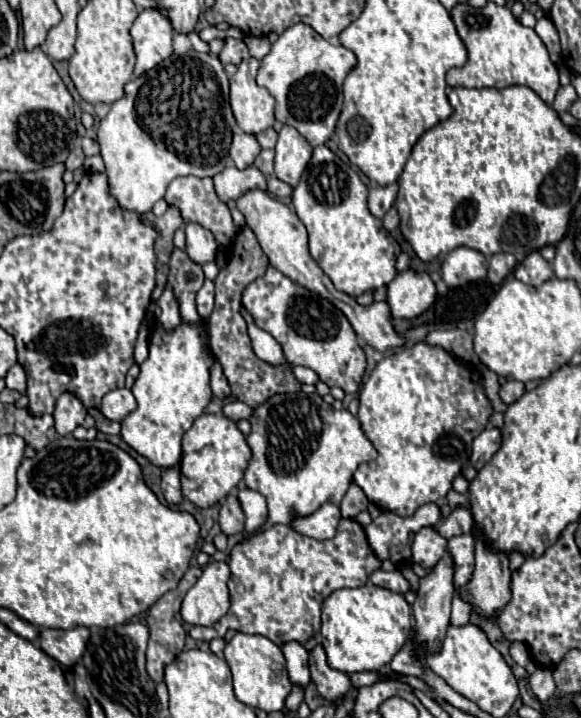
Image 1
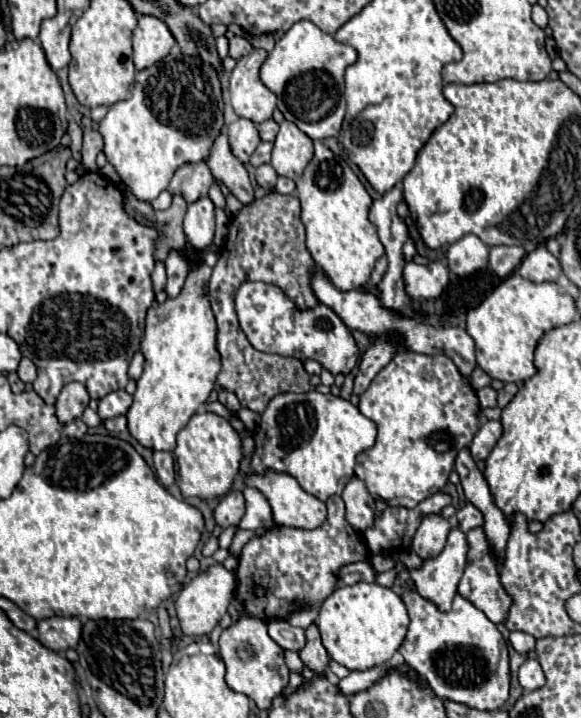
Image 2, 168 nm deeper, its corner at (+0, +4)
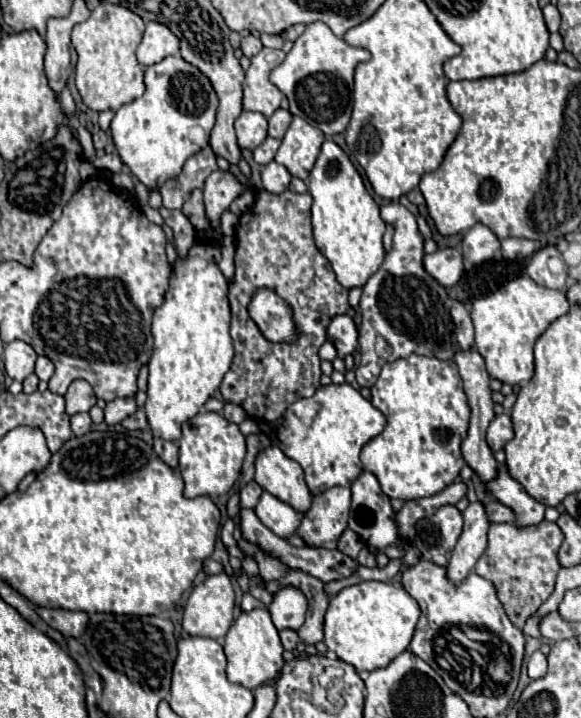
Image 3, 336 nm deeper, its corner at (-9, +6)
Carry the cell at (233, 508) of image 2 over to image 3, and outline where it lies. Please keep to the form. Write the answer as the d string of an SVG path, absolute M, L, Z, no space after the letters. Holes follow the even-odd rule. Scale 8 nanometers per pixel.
M249 481L243 489L241 489L241 507L249 507L253 509L261 497L263 489L255 483L255 481Z

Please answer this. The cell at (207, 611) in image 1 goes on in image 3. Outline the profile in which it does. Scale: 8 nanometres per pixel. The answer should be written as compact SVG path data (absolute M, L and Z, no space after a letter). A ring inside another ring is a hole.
M227 573L211 575L191 591L183 611L183 621L181 621L183 631L189 635L199 635L209 639L225 637L225 633L229 631L233 623L233 607L235 607L235 593L231 585L231 577Z

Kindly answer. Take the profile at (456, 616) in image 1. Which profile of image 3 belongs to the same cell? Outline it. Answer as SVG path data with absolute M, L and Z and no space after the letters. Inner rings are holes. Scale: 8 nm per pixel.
M541 521L539 527L519 527L515 523L493 523L489 529L489 547L475 565L475 573L489 579L499 593L509 619L515 627L523 627L527 617L549 599L555 589L555 577L561 569L557 551L563 543L563 531L557 523Z

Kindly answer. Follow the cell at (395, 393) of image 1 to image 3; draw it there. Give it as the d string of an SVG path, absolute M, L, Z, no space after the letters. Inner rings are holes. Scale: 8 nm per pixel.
M411 355L407 359L385 363L377 383L371 387L371 403L387 417L387 425L377 437L363 445L361 463L377 477L385 495L389 495L391 499L411 501L435 495L449 483L453 483L453 479L465 465L461 457L461 443L467 437L469 427L469 405L463 393L463 381L453 361Z

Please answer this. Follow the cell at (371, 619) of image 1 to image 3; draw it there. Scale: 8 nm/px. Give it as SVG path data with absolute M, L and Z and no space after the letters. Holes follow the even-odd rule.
M363 581L353 587L345 587L331 601L325 613L325 645L341 661L351 663L357 671L375 671L389 665L399 653L403 653L417 625L421 611L417 601L405 593L403 587L379 581Z

